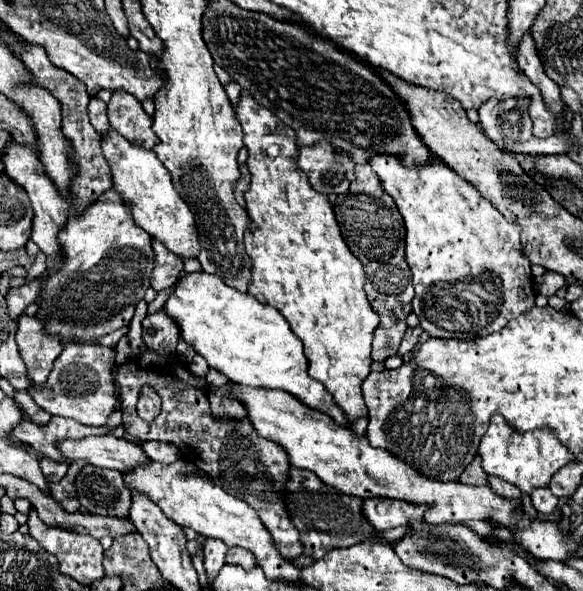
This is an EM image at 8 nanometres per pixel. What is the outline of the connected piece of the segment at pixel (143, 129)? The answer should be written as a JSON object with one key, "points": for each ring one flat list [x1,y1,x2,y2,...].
{"points":[[114,91,108,103,108,121,114,131,144,149,152,149,160,141,152,133,152,117,146,115,142,103,124,91]]}

